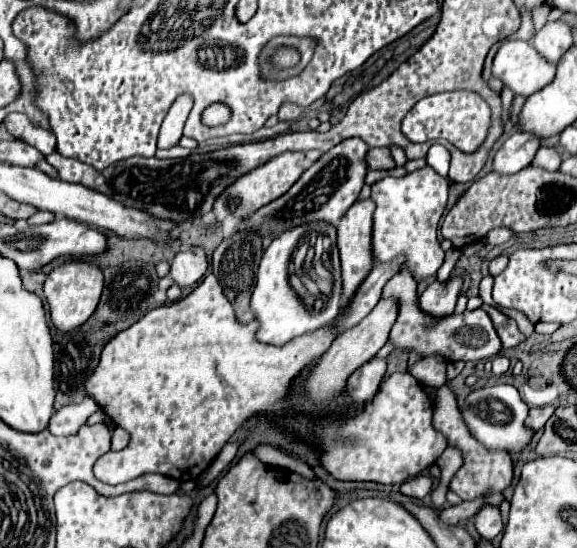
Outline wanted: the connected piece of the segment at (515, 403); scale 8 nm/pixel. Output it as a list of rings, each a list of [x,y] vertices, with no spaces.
[[[496,384],[492,388],[474,390],[466,398],[466,406],[462,408],[462,418],[478,442],[482,442],[486,448],[506,452],[518,452],[532,440],[532,432],[524,426],[526,416],[528,406],[522,402],[518,390],[510,384]]]

